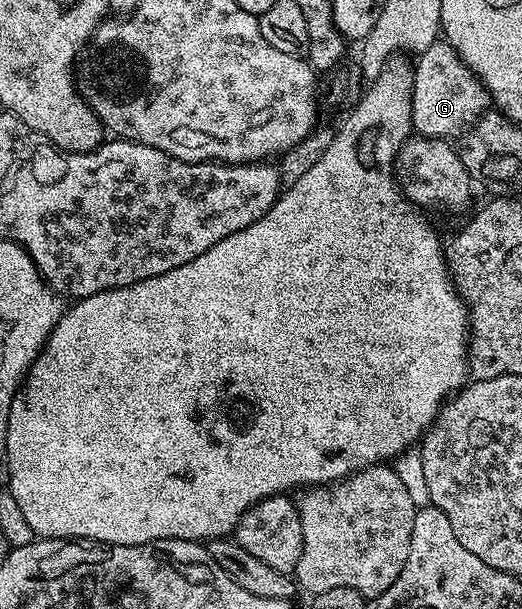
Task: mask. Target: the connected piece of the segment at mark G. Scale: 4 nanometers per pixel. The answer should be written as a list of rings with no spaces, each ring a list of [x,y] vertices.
[[[445,40],[433,42],[417,55],[418,62],[413,63],[414,79],[412,80],[412,130],[423,138],[453,139],[461,135],[471,124],[477,122],[481,114],[487,113],[491,105],[490,91],[460,60],[460,56]]]

